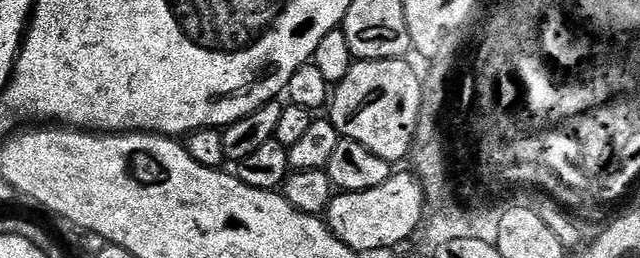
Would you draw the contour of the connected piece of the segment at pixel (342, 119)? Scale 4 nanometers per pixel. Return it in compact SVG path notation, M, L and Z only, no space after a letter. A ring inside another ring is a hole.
M410 59L398 60L355 60L349 74L343 81L334 85L329 97L329 119L337 126L340 137L353 142L361 142L365 150L373 150L377 158L385 158L393 166L398 160L406 161L414 141L418 118L421 114L422 79L420 73L410 64Z

